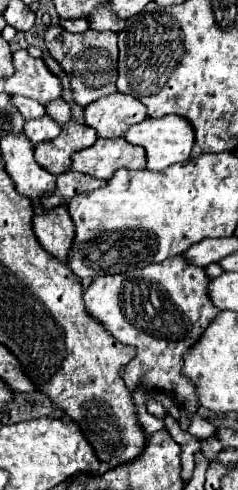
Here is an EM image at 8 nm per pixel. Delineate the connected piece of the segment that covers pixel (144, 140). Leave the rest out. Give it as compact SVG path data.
M167 114L161 118L145 118L143 122L135 124L133 128L129 128L125 132L125 140L145 148L149 170L165 170L171 164L179 164L179 162L189 160L191 150L193 150L193 142L195 142L195 132L193 132L193 126L187 118L177 116L177 114Z

